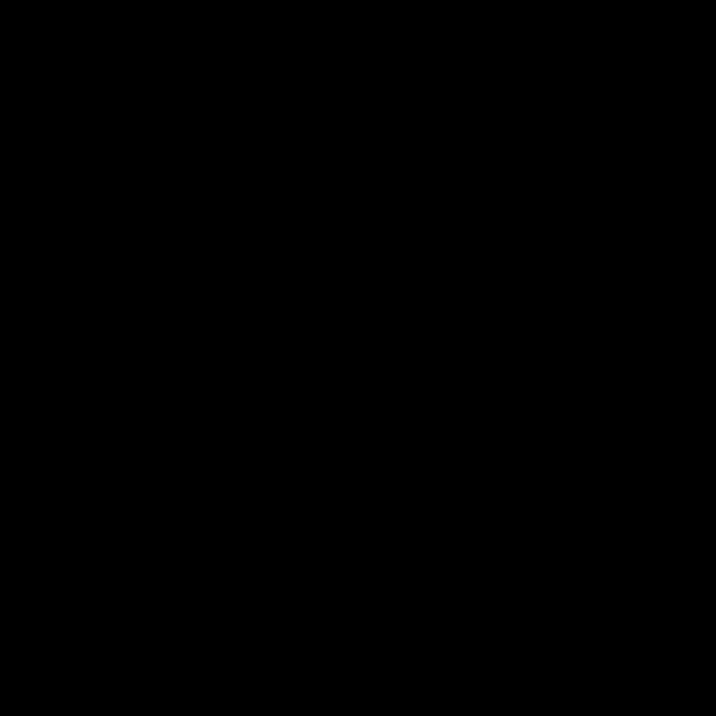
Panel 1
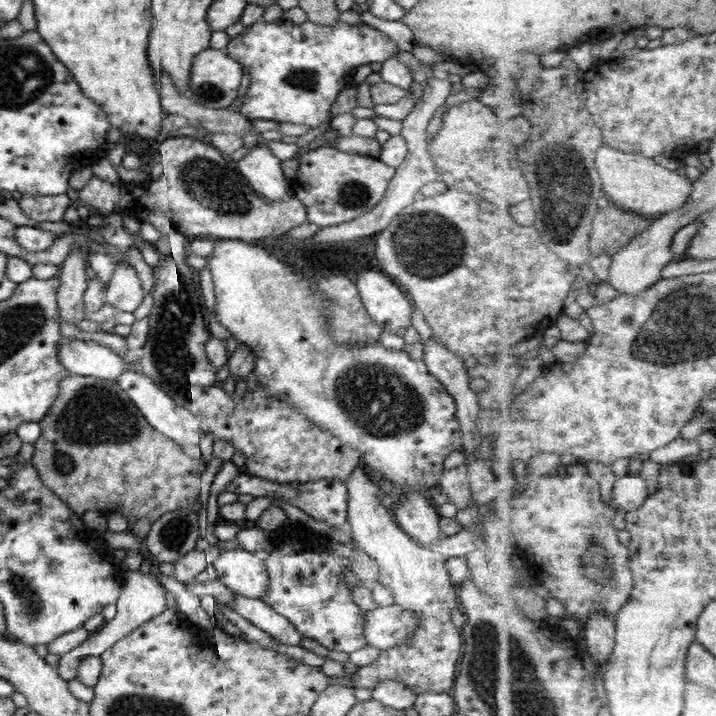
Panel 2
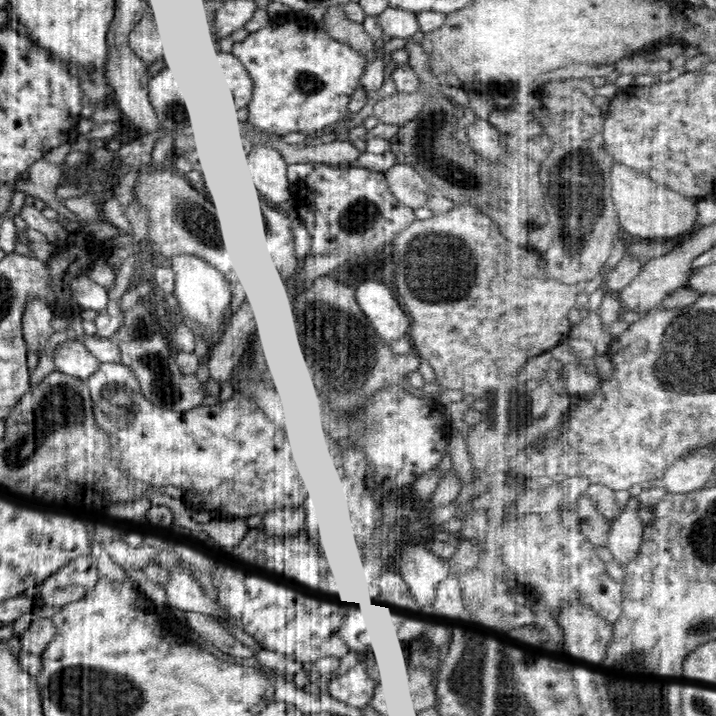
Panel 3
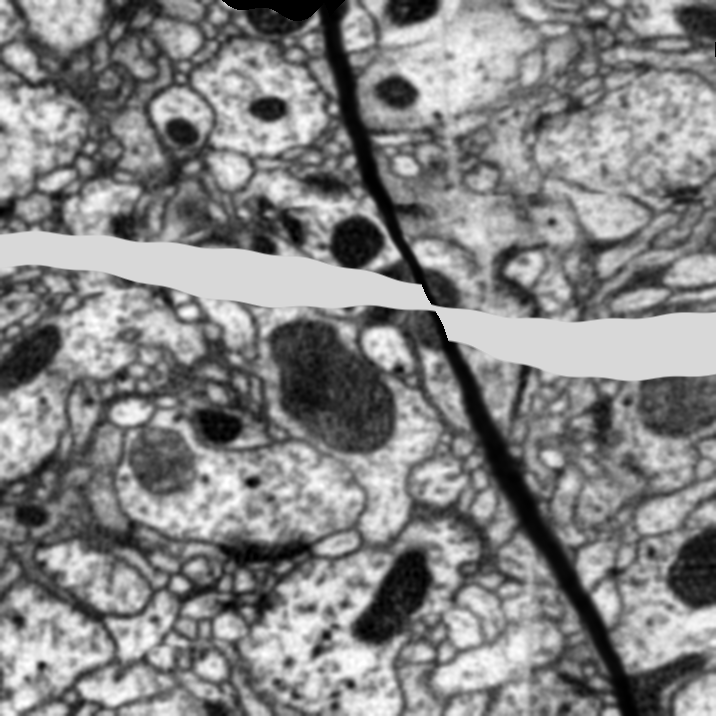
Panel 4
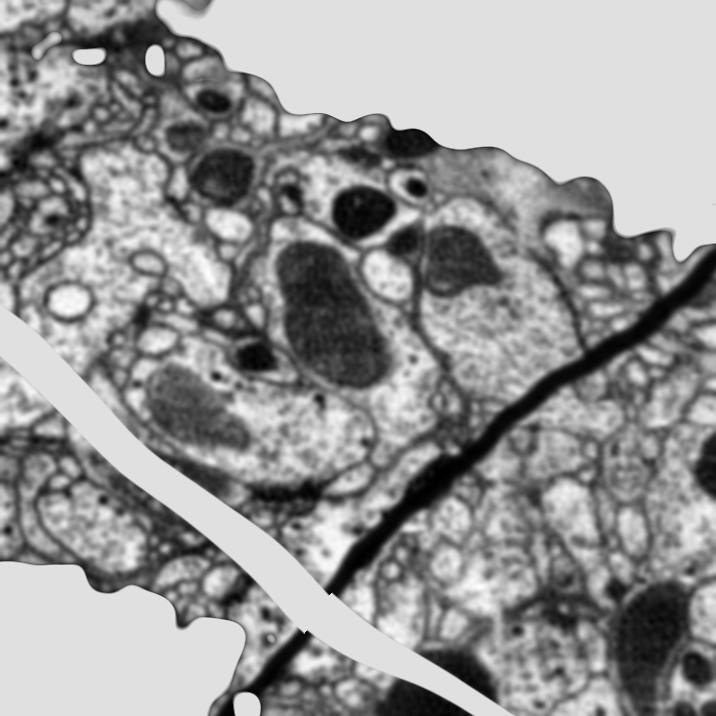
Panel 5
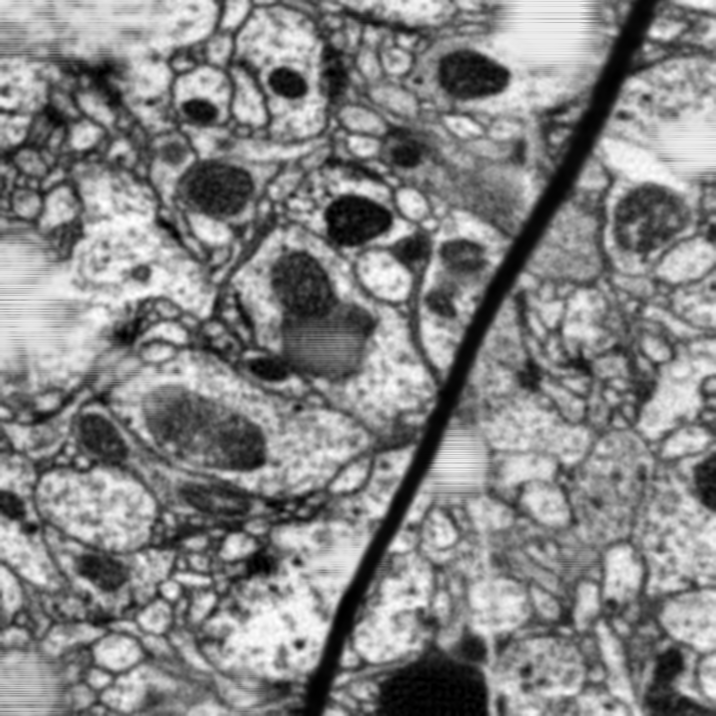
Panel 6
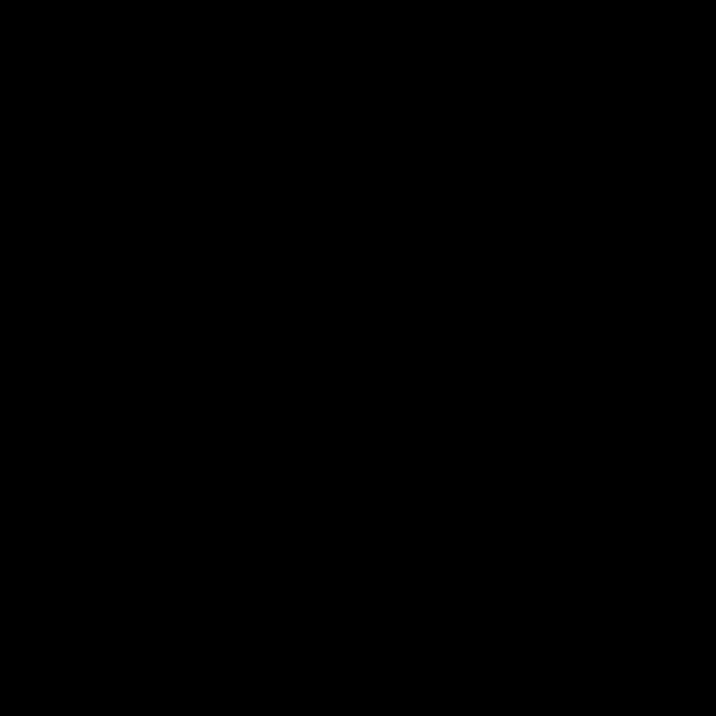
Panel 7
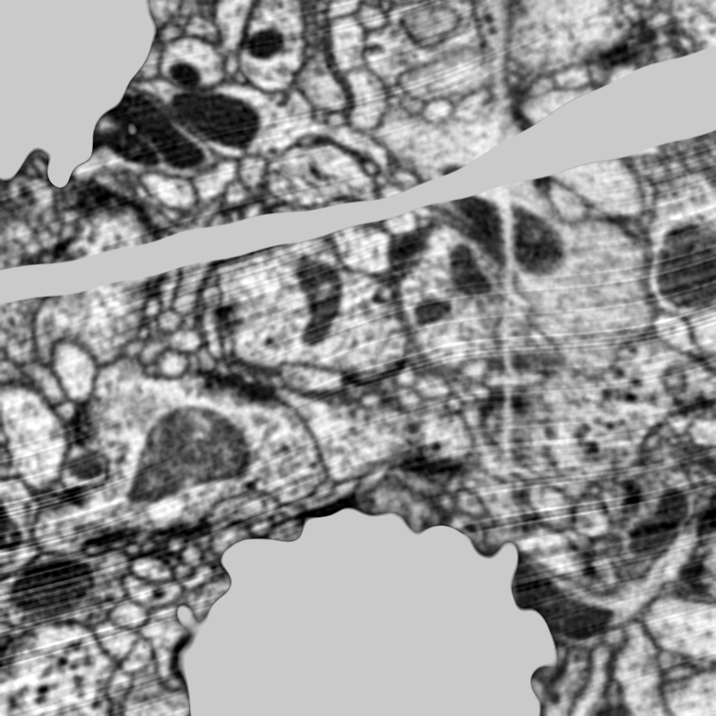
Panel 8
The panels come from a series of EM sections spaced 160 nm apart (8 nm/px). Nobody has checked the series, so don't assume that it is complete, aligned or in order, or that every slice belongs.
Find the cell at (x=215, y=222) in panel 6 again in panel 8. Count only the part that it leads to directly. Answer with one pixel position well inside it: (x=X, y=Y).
(x=176, y=193)

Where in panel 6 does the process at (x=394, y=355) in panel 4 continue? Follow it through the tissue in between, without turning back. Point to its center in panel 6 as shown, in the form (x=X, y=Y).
(x=384, y=276)

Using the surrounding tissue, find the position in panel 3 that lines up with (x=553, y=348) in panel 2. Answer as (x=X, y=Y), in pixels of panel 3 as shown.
(x=555, y=376)

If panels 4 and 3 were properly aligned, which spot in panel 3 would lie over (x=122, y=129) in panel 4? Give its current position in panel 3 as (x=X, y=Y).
(x=112, y=106)

